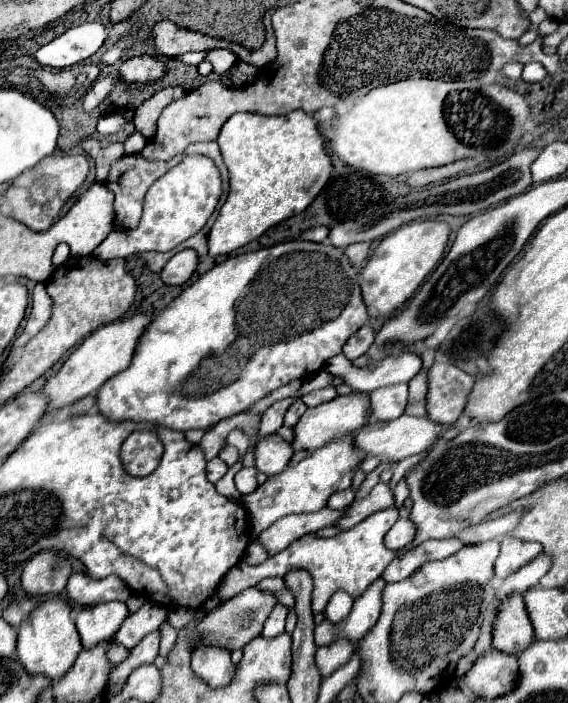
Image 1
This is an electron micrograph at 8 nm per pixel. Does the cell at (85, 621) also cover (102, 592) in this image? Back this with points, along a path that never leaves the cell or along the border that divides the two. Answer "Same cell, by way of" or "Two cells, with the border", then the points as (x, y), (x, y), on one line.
Two cells, with the border (80, 608), (95, 606), (96, 604), (103, 604), (104, 602), (113, 601), (122, 601), (126, 603)

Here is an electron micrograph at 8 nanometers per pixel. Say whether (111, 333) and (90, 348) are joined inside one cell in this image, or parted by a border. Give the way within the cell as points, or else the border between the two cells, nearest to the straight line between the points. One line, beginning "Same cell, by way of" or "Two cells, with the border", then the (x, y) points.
Same cell, by way of (100, 339)

